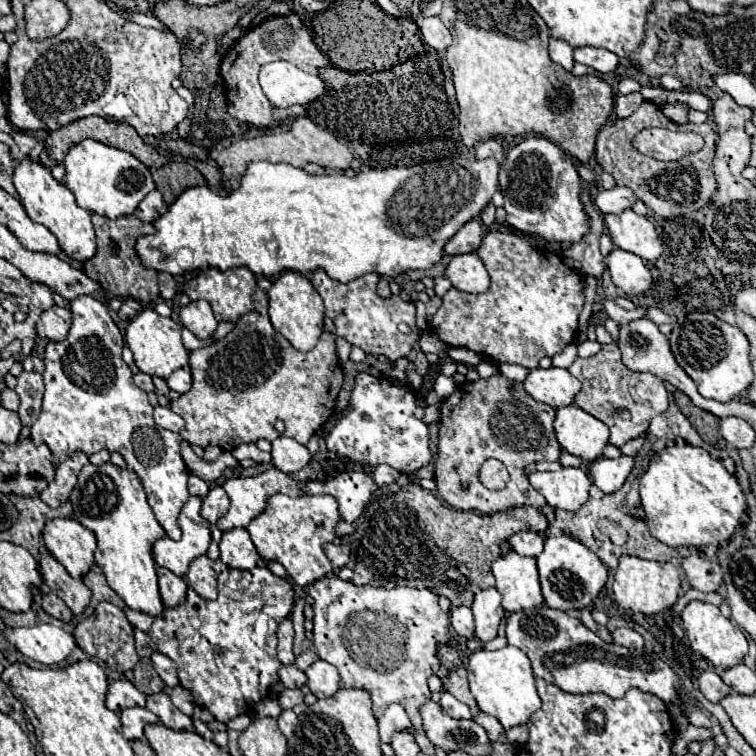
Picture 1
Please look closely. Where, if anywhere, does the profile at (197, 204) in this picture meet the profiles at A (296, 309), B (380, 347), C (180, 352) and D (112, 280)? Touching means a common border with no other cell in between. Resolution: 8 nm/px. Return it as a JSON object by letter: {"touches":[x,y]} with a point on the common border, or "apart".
{"A":{"touches":[291,270]},"B":{"touches":[339,280]},"C":"apart","D":{"touches":[136,251]}}

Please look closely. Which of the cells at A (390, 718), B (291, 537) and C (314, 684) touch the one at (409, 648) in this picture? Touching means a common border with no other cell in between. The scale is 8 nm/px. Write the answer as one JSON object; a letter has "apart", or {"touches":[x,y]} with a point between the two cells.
{"A":{"touches":[404,710]},"B":{"touches":[318,579]},"C":{"touches":[334,666]}}

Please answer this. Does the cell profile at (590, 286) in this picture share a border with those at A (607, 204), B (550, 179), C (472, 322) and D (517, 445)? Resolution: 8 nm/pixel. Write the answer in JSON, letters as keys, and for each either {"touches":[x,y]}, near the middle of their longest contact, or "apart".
{"A":"apart","B":"apart","C":{"touches":[582,308]},"D":"apart"}

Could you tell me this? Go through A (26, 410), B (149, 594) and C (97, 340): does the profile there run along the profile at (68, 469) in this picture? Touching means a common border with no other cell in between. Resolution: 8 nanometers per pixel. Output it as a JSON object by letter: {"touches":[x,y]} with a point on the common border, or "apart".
{"A":"apart","B":{"touches":[77,480]},"C":{"touches":[71,454]}}

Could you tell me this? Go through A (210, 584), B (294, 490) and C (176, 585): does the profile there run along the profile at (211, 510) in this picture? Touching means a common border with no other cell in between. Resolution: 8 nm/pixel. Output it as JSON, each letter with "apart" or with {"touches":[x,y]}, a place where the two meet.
{"A":"apart","B":{"touches":[229,502]},"C":"apart"}

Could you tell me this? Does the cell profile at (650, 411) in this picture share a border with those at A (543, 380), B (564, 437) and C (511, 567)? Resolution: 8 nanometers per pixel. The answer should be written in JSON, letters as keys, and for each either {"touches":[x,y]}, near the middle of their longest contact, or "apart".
{"A":{"touches":[578,380]},"B":{"touches":[596,418]},"C":"apart"}

